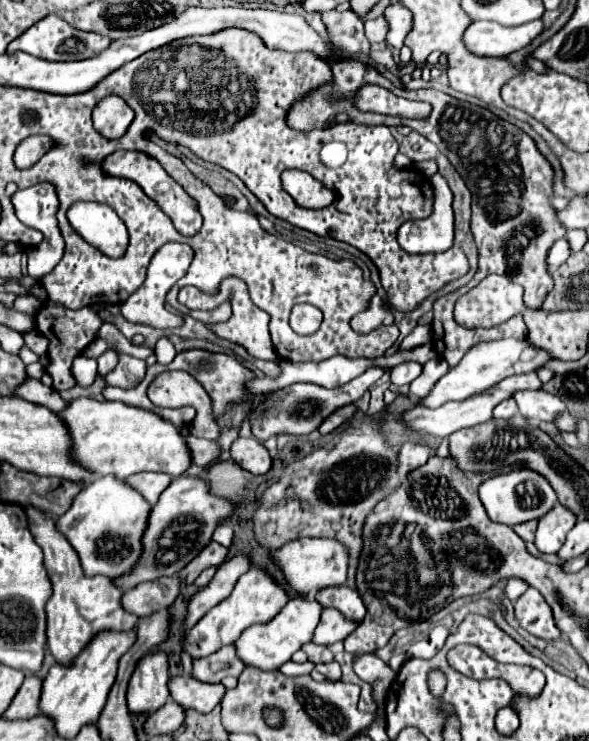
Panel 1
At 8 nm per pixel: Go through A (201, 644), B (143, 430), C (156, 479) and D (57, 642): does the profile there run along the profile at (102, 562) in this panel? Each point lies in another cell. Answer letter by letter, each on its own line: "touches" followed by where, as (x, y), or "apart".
A: apart
B: touches (112, 474)
C: touches (139, 492)
D: touches (78, 556)

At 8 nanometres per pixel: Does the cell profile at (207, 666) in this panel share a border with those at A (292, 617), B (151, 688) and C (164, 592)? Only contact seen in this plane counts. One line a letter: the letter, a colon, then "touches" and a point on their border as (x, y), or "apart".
A: touches (239, 655)
B: apart
C: apart

